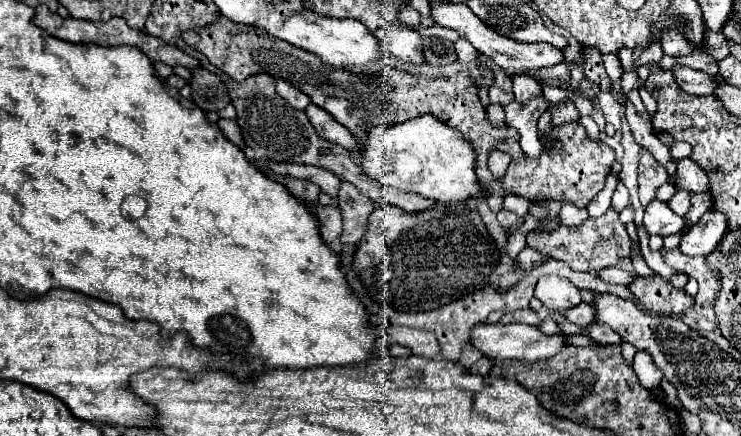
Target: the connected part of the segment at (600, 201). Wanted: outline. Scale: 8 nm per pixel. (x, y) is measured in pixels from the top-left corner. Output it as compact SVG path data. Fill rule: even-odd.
M608 175L604 189L602 189L602 191L598 193L598 197L594 197L594 201L590 201L590 205L586 207L586 211L588 211L590 217L600 217L600 215L604 215L604 213L608 211L610 201L612 201L612 193L614 193L614 189L616 189L616 183L618 183L618 179L616 179L614 175Z

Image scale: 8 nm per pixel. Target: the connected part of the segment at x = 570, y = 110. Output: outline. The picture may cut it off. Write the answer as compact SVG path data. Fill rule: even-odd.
M564 99L553 105L551 113L551 123L554 127L556 127L556 125L564 125L564 123L571 123L572 121L576 121L580 118L573 102L569 99Z

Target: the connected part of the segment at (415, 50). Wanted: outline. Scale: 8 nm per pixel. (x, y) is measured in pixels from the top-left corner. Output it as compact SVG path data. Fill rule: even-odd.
M384 23L376 31L376 35L378 35L378 39L380 39L380 43L388 55L394 55L394 57L398 57L410 65L422 65L424 63L422 37L418 35L418 31L404 27L404 25Z

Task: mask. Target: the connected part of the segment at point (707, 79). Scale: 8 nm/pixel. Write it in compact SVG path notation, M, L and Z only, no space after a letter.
M674 67L672 69L676 81L680 87L686 89L686 93L694 93L694 95L716 95L716 89L720 85L716 75L706 75L706 73L698 73L692 71L690 67Z

